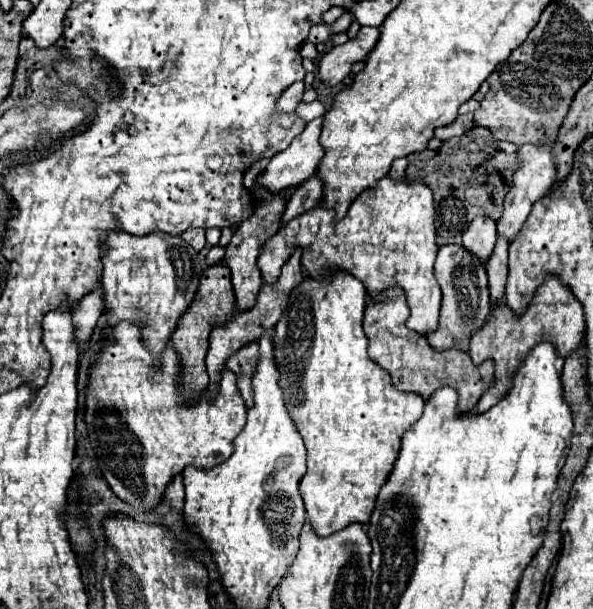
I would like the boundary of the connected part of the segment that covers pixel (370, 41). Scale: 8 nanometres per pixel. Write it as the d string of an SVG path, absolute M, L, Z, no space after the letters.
M361 27L355 39L349 39L345 45L333 47L329 53L325 53L323 59L319 61L321 83L331 87L349 77L351 67L369 55L369 51L379 41L379 35L381 35L379 27Z

